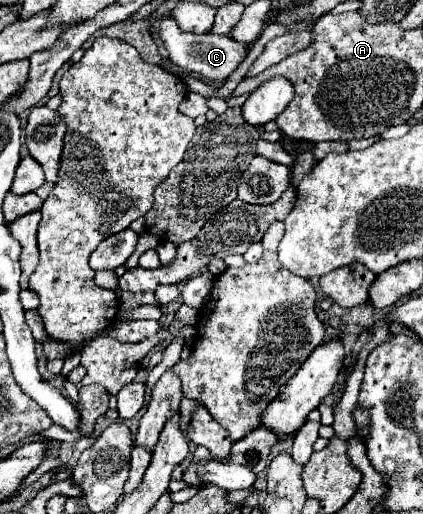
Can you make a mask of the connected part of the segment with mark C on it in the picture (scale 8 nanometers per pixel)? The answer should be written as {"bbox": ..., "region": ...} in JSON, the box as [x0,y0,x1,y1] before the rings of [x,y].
{"bbox":[159,19,249,83],"region":[[[163,19],[159,33],[169,51],[169,59],[175,65],[179,65],[181,69],[185,69],[189,73],[197,73],[197,75],[201,75],[201,79],[213,81],[213,83],[225,83],[249,53],[249,45],[237,43],[231,37],[219,37],[213,33],[205,33],[205,35],[185,33],[177,27],[177,23],[173,19]]]}

